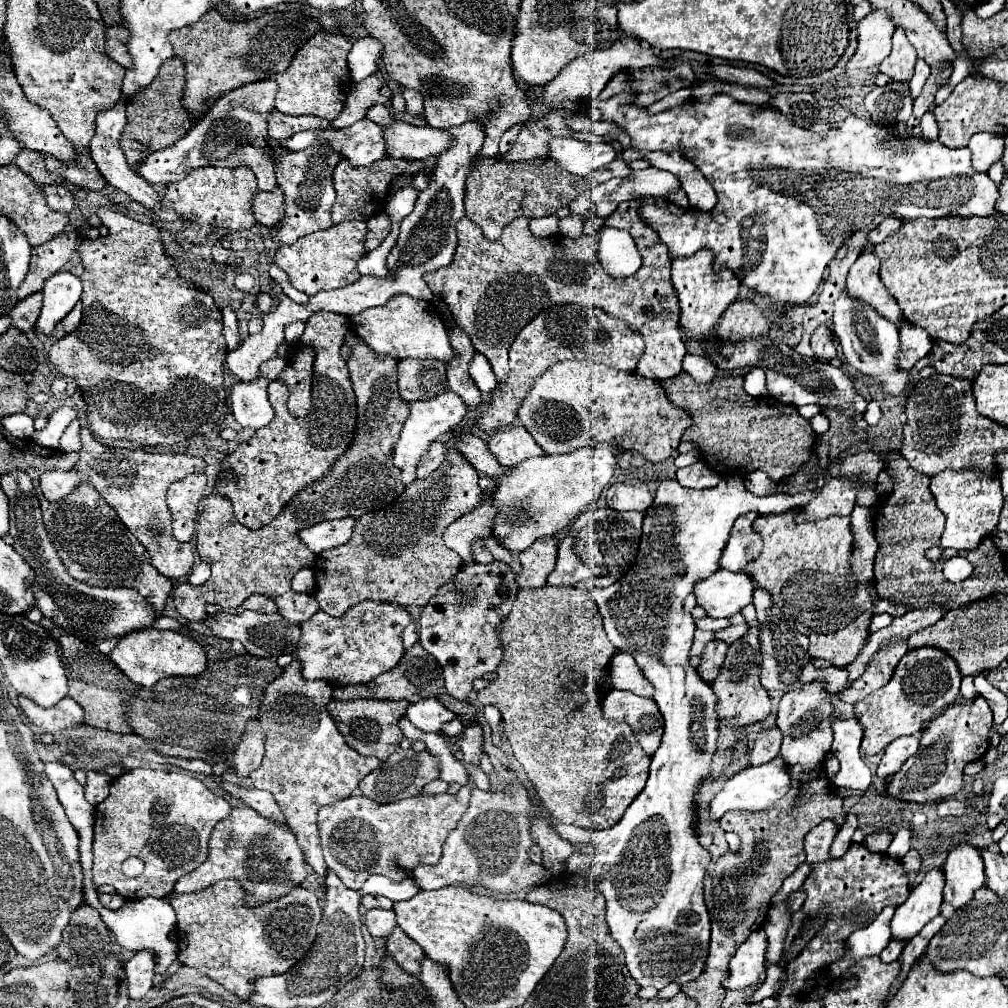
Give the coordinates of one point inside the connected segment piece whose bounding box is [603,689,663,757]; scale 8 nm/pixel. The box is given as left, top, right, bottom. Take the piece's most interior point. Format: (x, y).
(643, 716)

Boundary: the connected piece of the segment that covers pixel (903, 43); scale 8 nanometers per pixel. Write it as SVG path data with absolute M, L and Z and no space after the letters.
M895 31L895 35L893 35L893 49L891 49L889 57L883 59L879 69L881 69L881 73L889 75L893 81L909 83L911 77L913 77L915 61L917 61L915 49L907 41L905 31Z

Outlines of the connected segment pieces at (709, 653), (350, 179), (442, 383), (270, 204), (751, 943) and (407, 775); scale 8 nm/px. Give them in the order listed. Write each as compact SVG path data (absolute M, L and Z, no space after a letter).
M713 639L711 643L707 643L707 647L701 653L701 663L697 667L699 675L705 681L711 681L717 677L721 663L725 659L725 653L727 653L727 643L719 643L719 639Z
M385 157L381 161L375 161L373 165L367 165L367 167L351 167L347 161L341 161L333 171L333 185L337 191L337 199L333 203L333 223L343 223L347 219L367 221L371 215L385 211L391 181L405 171L419 173L425 169L433 169L435 161L437 159L433 159L433 157L425 159L425 161L403 161L403 159Z
M401 359L397 375L399 395L409 403L433 399L447 391L445 365L437 359Z
M259 191L253 201L253 211L257 223L265 227L279 227L279 223L283 223L283 191Z
M759 929L749 935L749 939L739 947L739 951L729 961L729 977L723 981L725 989L747 989L759 983L765 971L765 931Z
M399 749L395 751L379 769L375 769L373 773L369 773L367 777L361 779L359 783L359 791L377 801L377 803L395 803L399 799L407 799L407 797L415 797L421 793L423 785L437 779L439 771L437 771L437 761L429 755L429 753L421 753L415 755L409 749Z

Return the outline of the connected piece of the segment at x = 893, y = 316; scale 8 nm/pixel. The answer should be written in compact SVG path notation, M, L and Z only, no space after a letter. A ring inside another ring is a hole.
M867 249L849 269L845 293L851 299L859 299L863 303L869 303L879 315L883 315L887 321L895 323L899 329L903 325L903 317L899 319L899 305L889 295L885 285L879 279L879 257Z

